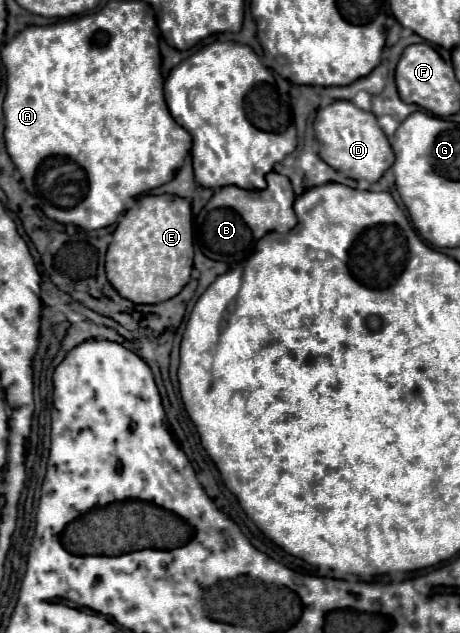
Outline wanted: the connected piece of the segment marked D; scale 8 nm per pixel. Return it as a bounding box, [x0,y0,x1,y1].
[314,100,394,182]

